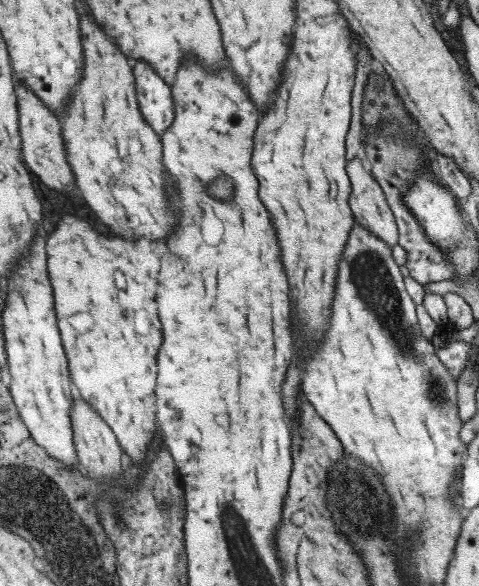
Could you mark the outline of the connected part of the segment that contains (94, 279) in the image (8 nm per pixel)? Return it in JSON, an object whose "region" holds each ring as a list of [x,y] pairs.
{"region":[[[68,213],[60,215],[60,219],[56,221],[56,229],[48,235],[46,243],[46,269],[52,283],[56,323],[60,329],[72,388],[112,430],[121,451],[138,465],[144,461],[144,453],[156,433],[154,357],[160,345],[160,329],[156,327],[160,323],[156,319],[154,291],[158,283],[158,265],[162,253],[167,251],[166,245],[160,241],[126,241],[112,233],[110,237],[100,237],[100,233],[94,233],[94,229],[86,221]]]}

